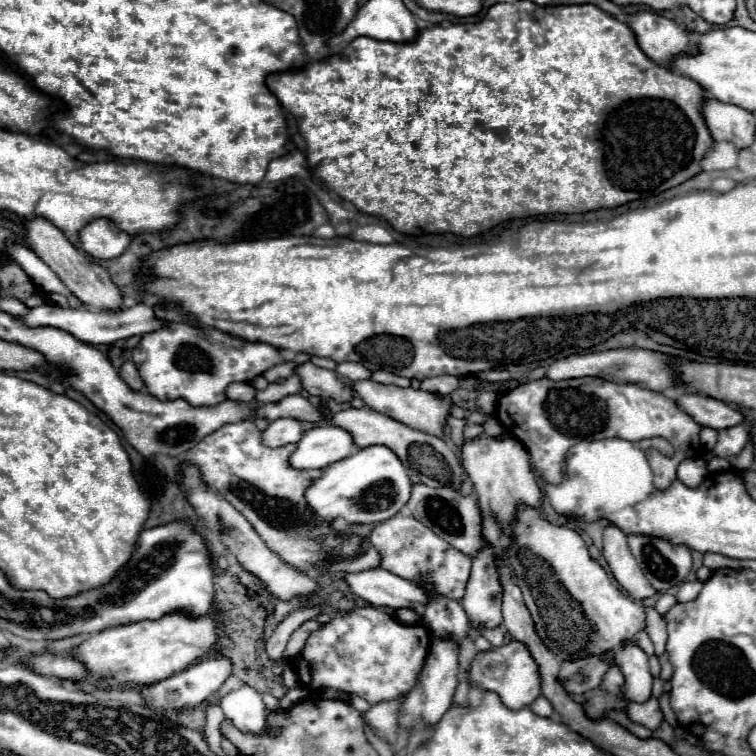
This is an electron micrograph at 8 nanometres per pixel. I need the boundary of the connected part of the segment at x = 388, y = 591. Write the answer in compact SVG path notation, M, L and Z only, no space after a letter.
M369 569L361 573L347 573L345 581L351 591L361 599L375 607L391 607L391 609L415 609L419 605L427 605L431 593L419 587L413 581L401 579L383 569Z

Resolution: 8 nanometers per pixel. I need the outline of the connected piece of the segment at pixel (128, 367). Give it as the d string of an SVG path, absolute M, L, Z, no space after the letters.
M125 361L125 363L121 365L119 373L121 373L123 381L125 381L131 389L135 389L135 391L143 391L143 381L141 381L141 377L139 377L137 367L135 367L133 361Z

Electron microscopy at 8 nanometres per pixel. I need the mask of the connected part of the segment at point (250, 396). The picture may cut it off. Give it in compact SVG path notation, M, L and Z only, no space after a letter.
M231 383L227 387L227 397L233 399L233 401L243 401L243 403L249 403L255 399L255 389L247 383Z

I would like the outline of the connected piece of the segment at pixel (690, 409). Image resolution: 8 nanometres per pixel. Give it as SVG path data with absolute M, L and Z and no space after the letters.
M683 393L677 397L677 403L703 427L711 427L719 431L719 429L743 425L743 415L739 415L737 407L717 401L713 397Z

